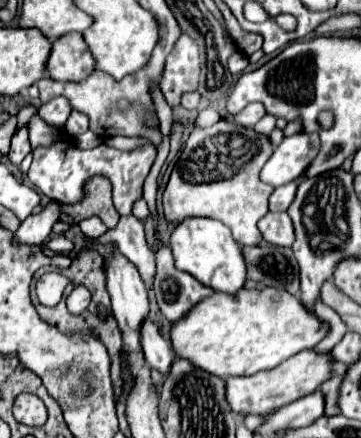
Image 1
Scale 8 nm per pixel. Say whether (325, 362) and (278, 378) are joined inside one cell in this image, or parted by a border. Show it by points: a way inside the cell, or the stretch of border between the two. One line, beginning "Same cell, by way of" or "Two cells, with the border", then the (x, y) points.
Same cell, by way of (302, 375)

